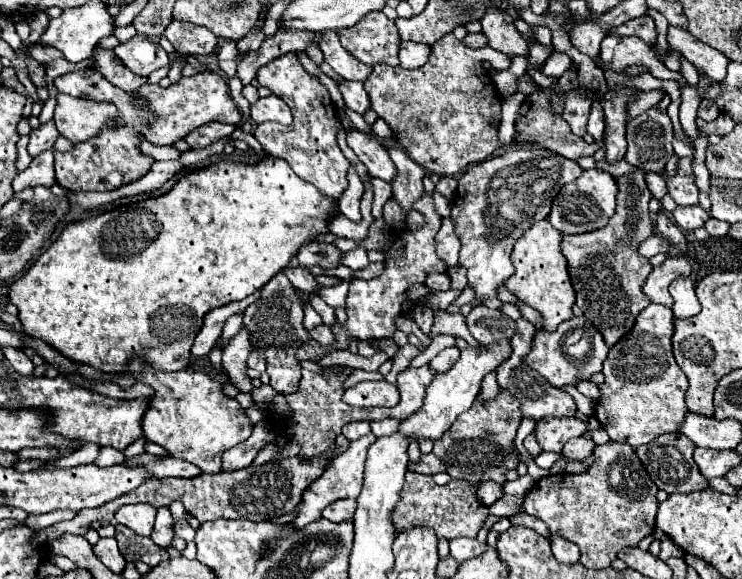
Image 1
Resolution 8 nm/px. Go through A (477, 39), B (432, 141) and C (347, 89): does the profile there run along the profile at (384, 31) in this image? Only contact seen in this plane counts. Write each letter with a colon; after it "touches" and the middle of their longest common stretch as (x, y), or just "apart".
A: apart
B: touches (385, 63)
C: apart

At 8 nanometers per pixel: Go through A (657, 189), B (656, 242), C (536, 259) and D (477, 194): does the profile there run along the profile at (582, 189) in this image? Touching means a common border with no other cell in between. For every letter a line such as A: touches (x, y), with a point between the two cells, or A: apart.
A: apart
B: apart
C: touches (553, 226)
D: touches (561, 189)

